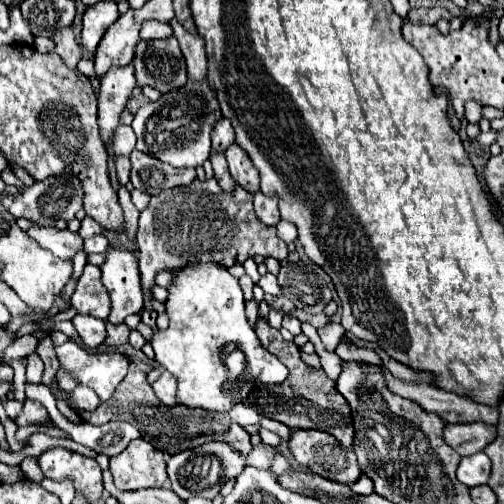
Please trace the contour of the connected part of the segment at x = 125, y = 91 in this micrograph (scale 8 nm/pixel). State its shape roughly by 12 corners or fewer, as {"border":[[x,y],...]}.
{"border":[[132,64],[112,68],[98,92],[98,126],[110,156],[134,86]]}

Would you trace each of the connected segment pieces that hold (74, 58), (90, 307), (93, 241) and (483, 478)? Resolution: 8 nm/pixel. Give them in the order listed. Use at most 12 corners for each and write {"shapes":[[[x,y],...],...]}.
{"shapes":[[[72,28],[52,36],[56,54],[68,68],[76,68],[82,50]],[[86,264],[72,306],[106,320],[110,296],[100,268]],[[104,236],[84,240],[86,254],[98,254],[108,248]],[[484,452],[462,458],[458,480],[482,486],[490,476],[490,458]]]}

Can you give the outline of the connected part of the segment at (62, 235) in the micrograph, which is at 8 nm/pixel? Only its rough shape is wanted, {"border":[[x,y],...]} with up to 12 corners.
{"border":[[32,224],[26,234],[58,258],[74,258],[82,238]]}

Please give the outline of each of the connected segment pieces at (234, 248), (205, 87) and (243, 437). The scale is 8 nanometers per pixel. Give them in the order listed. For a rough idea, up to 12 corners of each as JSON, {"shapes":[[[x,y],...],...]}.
{"shapes":[[[212,178],[140,212],[142,290],[198,260],[226,268],[288,246],[250,194]],[[190,80],[132,122],[136,150],[202,166],[222,118],[210,82]],[[130,362],[114,396],[80,412],[130,422],[170,456],[214,440],[244,454],[250,434],[226,412],[162,404]]]}

